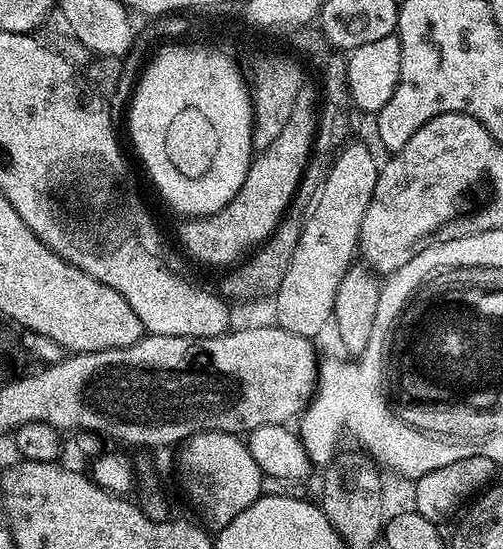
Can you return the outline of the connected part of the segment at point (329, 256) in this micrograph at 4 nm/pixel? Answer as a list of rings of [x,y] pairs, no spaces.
[[[350,141],[341,147],[336,160],[327,172],[321,191],[313,199],[309,207],[309,214],[303,224],[303,232],[299,236],[299,244],[295,244],[295,256],[291,256],[289,270],[283,276],[283,284],[279,284],[275,295],[277,301],[276,325],[282,326],[289,332],[310,340],[316,339],[316,334],[326,325],[330,325],[333,316],[335,294],[339,292],[339,284],[343,276],[354,265],[353,253],[358,253],[360,240],[360,226],[363,224],[364,213],[371,203],[372,193],[375,190],[376,178],[379,169],[379,159],[361,142]]]

